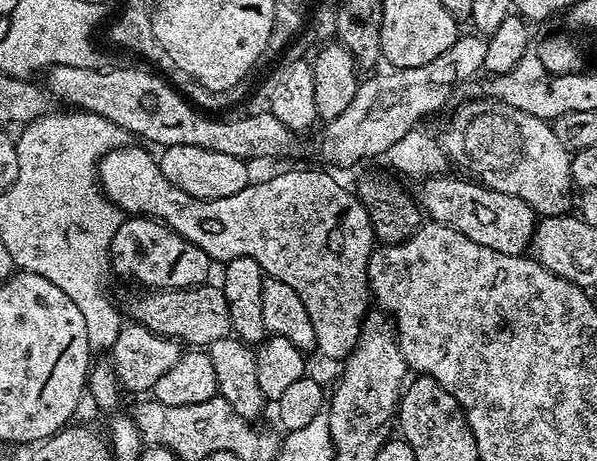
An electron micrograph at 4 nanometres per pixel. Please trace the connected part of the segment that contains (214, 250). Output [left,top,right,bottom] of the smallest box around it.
[98,146,376,361]

